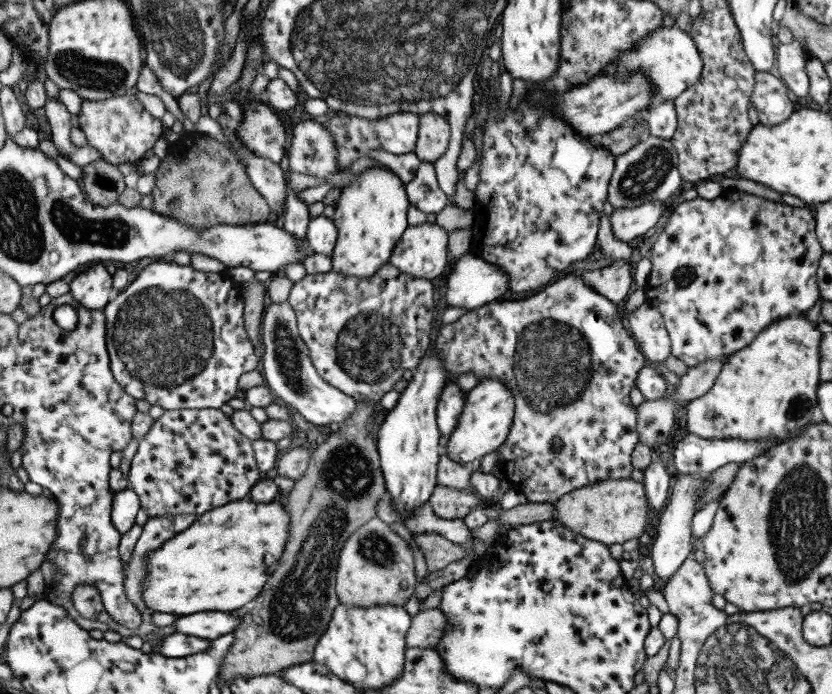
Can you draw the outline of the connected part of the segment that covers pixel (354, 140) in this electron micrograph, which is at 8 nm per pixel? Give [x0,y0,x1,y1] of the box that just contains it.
[324,113,419,170]

